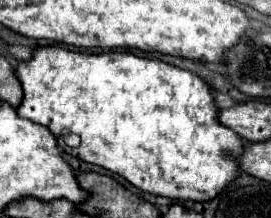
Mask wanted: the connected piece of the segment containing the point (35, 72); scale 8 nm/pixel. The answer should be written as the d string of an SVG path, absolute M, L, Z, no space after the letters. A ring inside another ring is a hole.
M45 46L45 48L37 48L33 52L33 58L29 62L21 62L19 68L17 68L17 78L21 80L21 86L25 90L25 96L23 96L23 102L21 106L17 108L17 112L23 116L23 118L29 118L33 122L39 122L43 126L47 126L55 138L59 140L59 144L63 146L65 152L71 152L73 150L73 156L77 156L79 160L85 160L85 162L91 162L91 164L97 164L97 166L103 166L119 176L123 176L127 182L131 182L135 188L143 190L143 192L149 192L149 194L157 194L157 196L167 196L171 200L191 200L191 202L209 202L213 200L217 194L221 194L229 184L233 184L239 174L241 174L241 168L239 168L239 156L241 152L245 150L245 142L239 134L235 134L231 128L223 126L219 122L219 106L215 104L215 98L213 98L213 90L211 86L199 78L197 74L189 72L189 70L181 70L177 66L171 66L163 60L153 60L153 58L143 58L143 56L135 56L135 54L125 54L125 52L107 52L107 54L83 54L83 52L71 52L71 50L65 50L61 46ZM65 134L77 134L79 136L79 146L75 148L69 148L65 142L63 142L63 136Z

